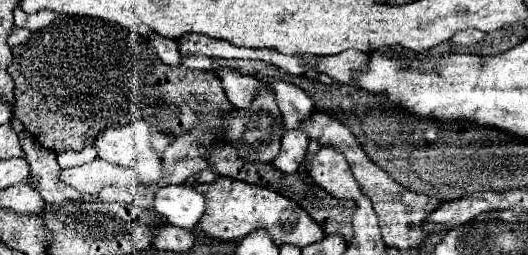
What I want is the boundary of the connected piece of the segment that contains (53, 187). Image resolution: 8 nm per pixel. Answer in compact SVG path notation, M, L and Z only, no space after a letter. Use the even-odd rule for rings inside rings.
M24 135L20 139L20 145L24 151L24 159L30 165L34 187L46 203L62 203L64 199L88 199L88 195L82 195L60 181L60 167L56 163L54 151L46 151L46 147L38 145L32 135Z

